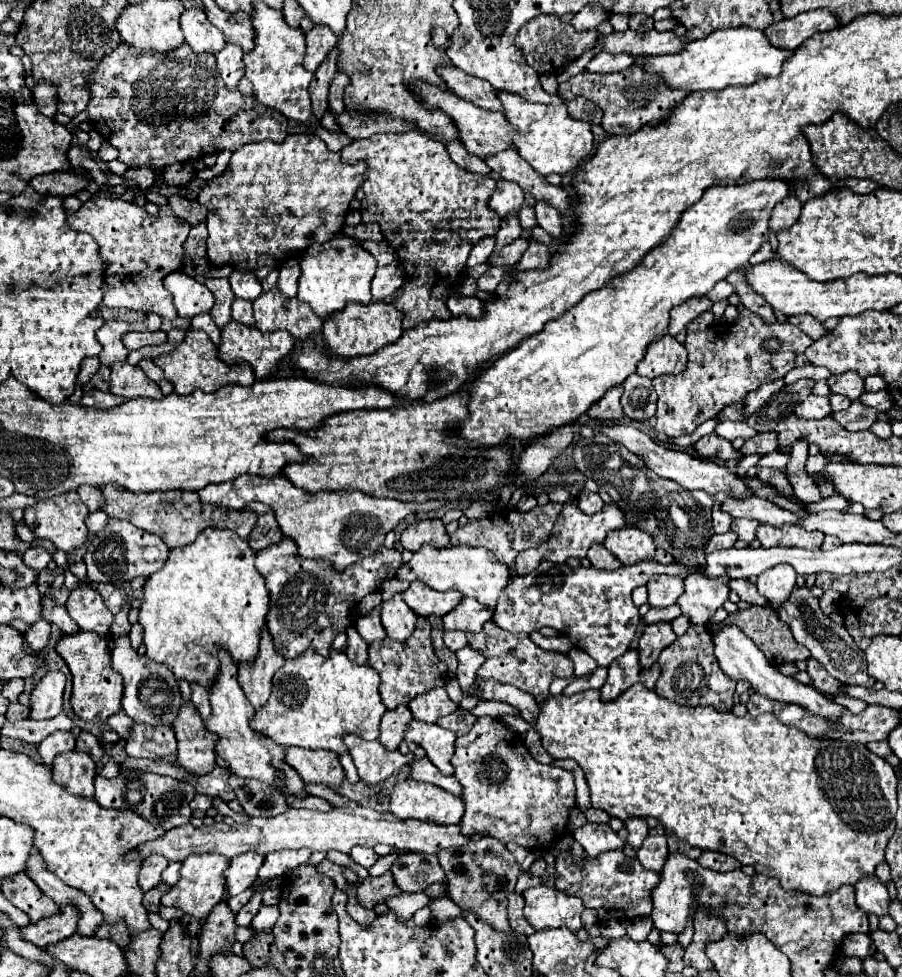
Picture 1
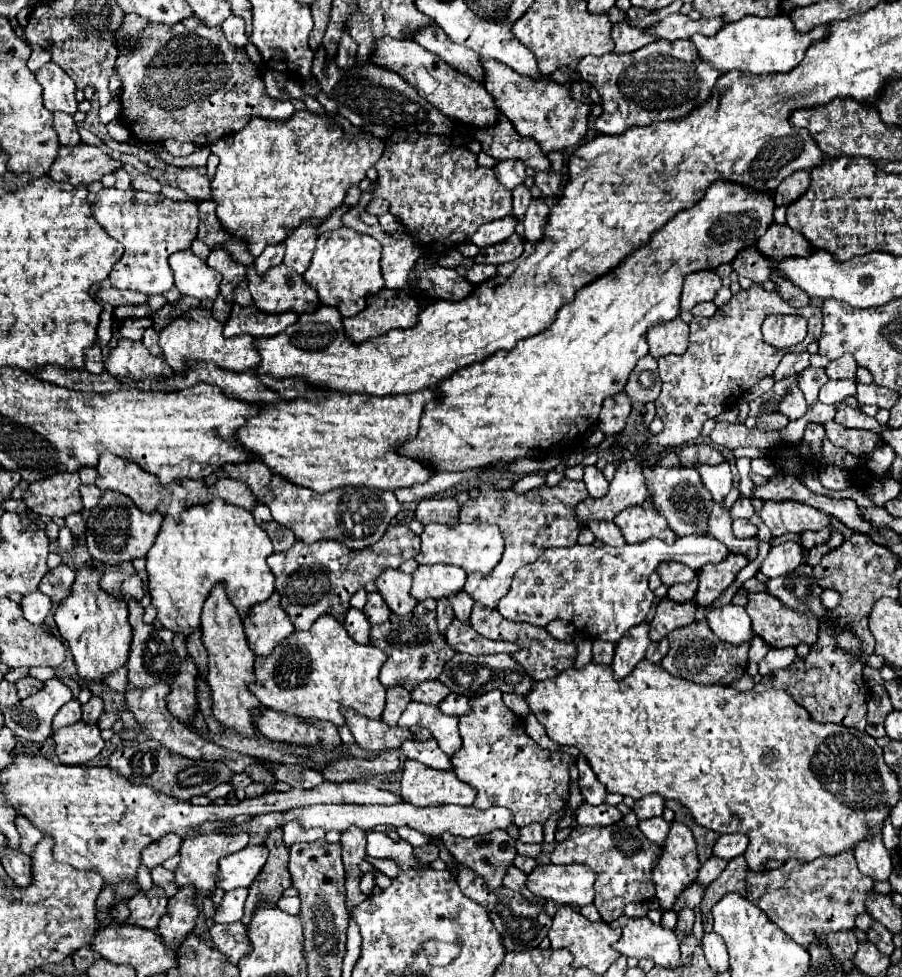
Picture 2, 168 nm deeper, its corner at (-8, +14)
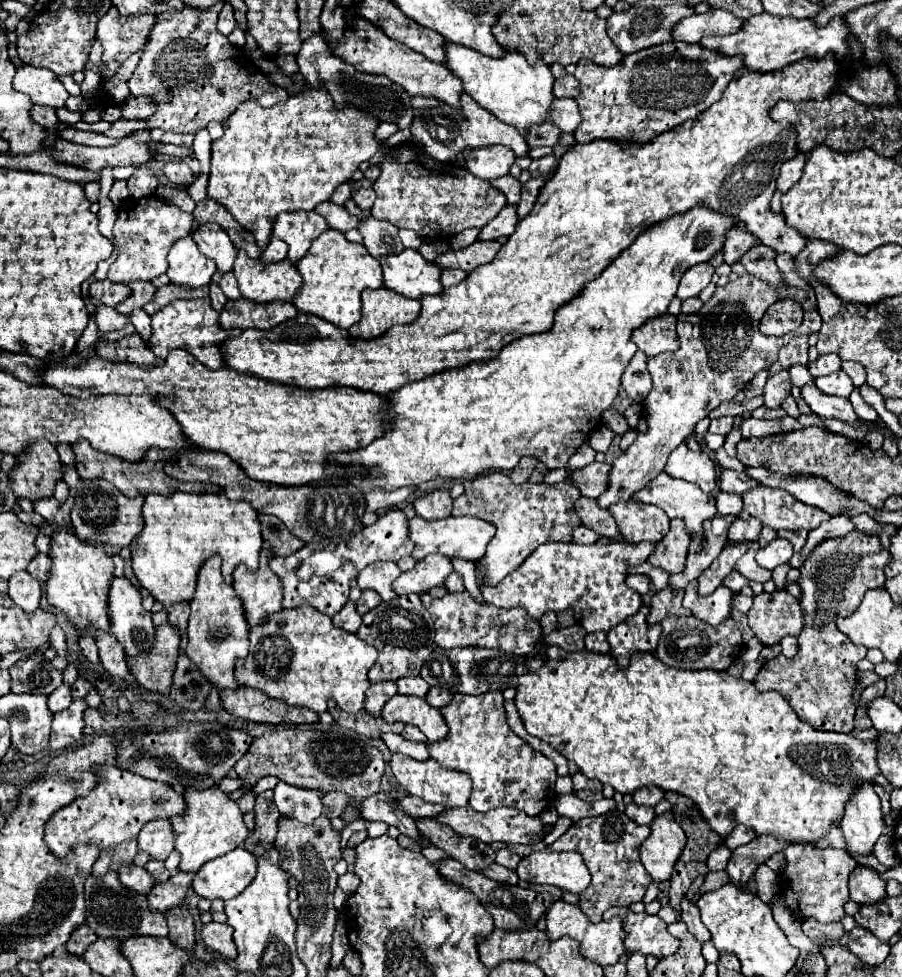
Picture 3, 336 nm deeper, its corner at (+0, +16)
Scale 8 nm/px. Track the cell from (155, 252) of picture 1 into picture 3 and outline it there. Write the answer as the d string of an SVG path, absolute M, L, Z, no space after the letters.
M155 194L123 202L117 208L117 222L113 228L113 238L119 248L119 256L109 268L109 280L127 284L133 280L153 280L165 274L169 248L179 238L189 236L191 230L193 230L193 216L157 198Z

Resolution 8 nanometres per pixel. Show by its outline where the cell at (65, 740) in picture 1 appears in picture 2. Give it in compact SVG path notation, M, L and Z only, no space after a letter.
M71 700L67 702L59 712L57 716L53 718L53 732L59 730L59 728L65 728L65 726L71 726L71 724L77 724L81 720L81 704L77 700Z

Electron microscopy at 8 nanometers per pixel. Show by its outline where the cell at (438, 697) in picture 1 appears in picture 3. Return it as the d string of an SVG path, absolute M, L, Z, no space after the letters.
M409 676L409 678L397 680L397 688L399 688L399 694L425 696L427 690L429 690L429 684L421 676Z

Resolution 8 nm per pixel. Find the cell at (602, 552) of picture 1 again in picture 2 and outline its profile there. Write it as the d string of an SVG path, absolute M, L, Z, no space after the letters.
M589 522L589 528L593 530L595 538L605 542L605 545L617 548L626 543L621 530L613 522Z

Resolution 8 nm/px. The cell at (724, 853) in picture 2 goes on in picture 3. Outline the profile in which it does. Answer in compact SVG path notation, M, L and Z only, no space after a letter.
M739 824L739 826L735 826L735 830L729 834L729 838L725 840L725 844L727 844L731 850L735 850L735 848L739 848L739 846L743 846L743 844L749 844L753 838L755 838L755 830Z

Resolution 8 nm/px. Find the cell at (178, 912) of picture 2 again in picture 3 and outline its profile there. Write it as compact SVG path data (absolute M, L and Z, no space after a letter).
M177 872L165 882L155 882L151 892L147 894L151 910L167 912L169 908L181 904L191 886L193 876L195 876L193 872Z

